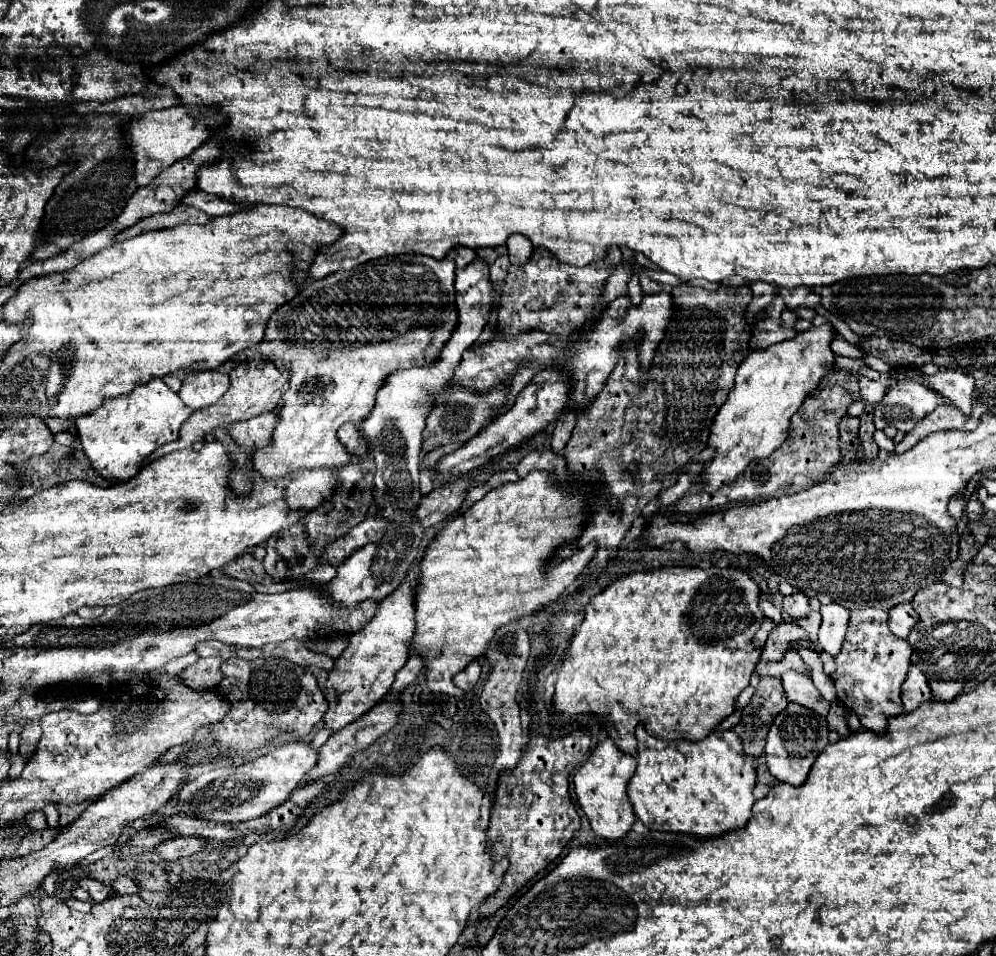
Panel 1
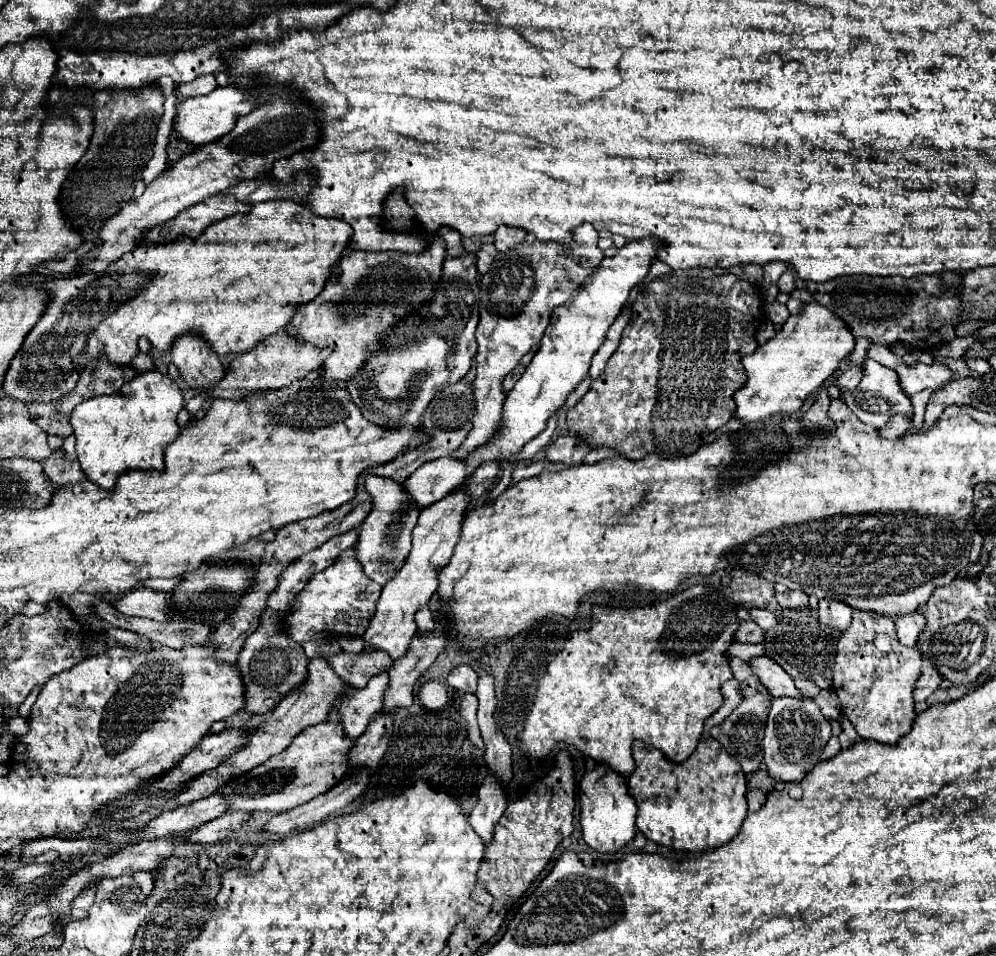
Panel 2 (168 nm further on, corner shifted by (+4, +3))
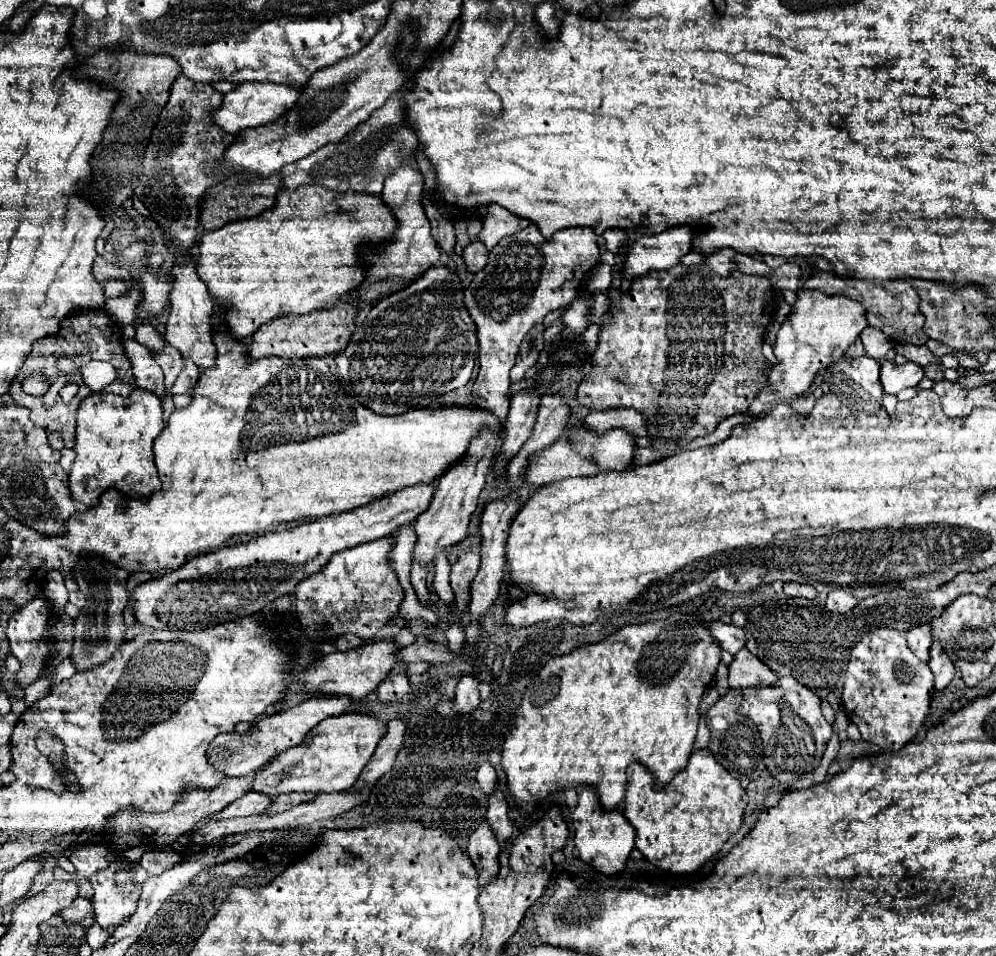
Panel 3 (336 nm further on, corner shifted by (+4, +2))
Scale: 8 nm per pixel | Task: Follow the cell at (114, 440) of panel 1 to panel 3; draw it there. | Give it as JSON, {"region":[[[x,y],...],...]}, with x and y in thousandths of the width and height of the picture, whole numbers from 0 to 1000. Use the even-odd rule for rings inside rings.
{"region":[[[135,407],[131,415],[92,411],[78,428],[76,447],[76,480],[70,491],[72,522],[84,528],[96,528],[100,518],[108,512],[116,512],[127,520],[145,522],[157,516],[163,505],[155,486],[153,465],[163,453],[163,419],[145,407]]]}

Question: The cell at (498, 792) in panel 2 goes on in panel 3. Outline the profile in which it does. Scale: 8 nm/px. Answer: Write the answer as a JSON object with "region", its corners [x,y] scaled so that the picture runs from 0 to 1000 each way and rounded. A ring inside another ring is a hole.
{"region":[[[484,859],[478,865],[478,869],[472,873],[468,892],[474,899],[476,907],[480,909],[482,928],[486,928],[486,924],[494,922],[494,917],[498,917],[500,896],[502,896],[502,884],[488,859]]]}

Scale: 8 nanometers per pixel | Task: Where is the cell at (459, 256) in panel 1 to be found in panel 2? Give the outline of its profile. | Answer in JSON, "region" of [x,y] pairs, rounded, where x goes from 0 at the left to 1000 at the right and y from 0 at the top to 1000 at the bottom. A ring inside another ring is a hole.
{"region":[[[442,238],[442,249],[448,253],[448,259],[450,259],[450,268],[456,270],[456,268],[464,268],[466,264],[466,257],[464,257],[464,247],[454,241],[454,238]]]}

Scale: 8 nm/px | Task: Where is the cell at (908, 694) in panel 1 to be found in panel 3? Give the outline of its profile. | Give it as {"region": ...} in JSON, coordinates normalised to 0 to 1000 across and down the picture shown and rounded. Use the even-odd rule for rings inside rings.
{"region":[[[944,671],[936,673],[936,679],[934,679],[934,700],[936,700],[938,708],[940,708],[940,723],[946,723],[956,712],[956,708],[960,706],[958,691],[956,691],[954,685],[950,685],[950,681],[944,675]]]}

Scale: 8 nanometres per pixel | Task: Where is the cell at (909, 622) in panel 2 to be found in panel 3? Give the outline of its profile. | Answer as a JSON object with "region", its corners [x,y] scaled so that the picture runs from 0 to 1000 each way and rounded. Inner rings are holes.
{"region":[[[920,654],[914,660],[910,660],[912,677],[916,679],[918,685],[922,685],[926,691],[932,691],[934,687],[934,675],[936,675],[936,664],[934,664],[934,654]]]}

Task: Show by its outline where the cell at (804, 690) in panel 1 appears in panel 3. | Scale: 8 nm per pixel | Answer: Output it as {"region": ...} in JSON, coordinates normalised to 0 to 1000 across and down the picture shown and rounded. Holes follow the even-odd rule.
{"region":[[[743,679],[737,685],[735,696],[731,698],[731,714],[735,721],[747,721],[747,719],[759,719],[759,717],[777,717],[779,704],[771,700],[759,685],[755,685],[751,679]]]}

